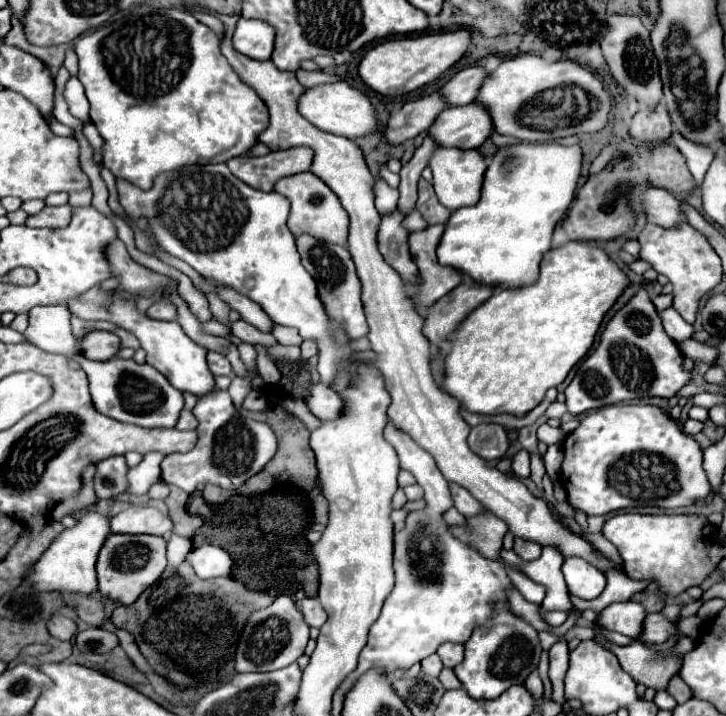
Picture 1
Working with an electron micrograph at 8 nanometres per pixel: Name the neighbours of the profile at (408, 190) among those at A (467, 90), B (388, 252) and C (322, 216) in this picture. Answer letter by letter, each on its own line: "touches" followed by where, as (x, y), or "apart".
A: apart
B: touches (401, 210)
C: apart

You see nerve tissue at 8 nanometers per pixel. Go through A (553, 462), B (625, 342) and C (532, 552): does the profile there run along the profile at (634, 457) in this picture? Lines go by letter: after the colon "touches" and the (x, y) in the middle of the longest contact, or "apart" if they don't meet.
A: touches (562, 461)
B: touches (604, 405)
C: apart

